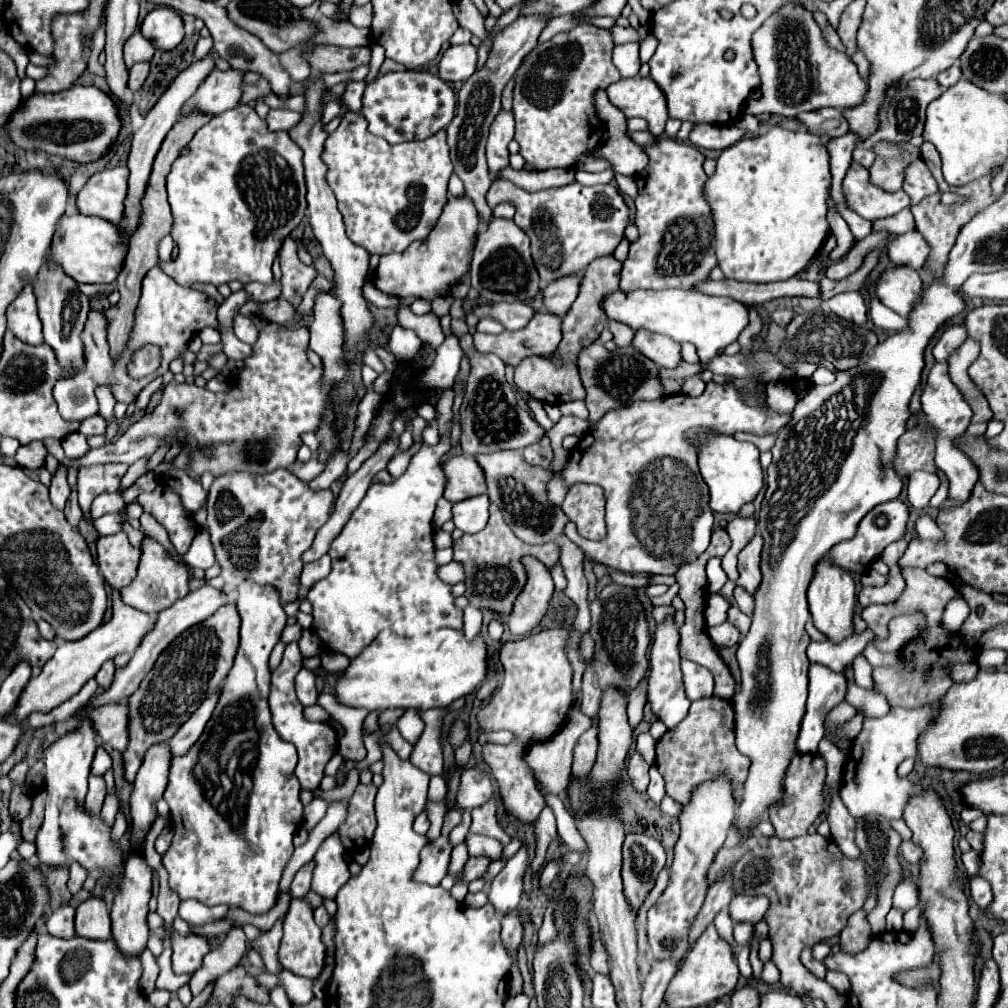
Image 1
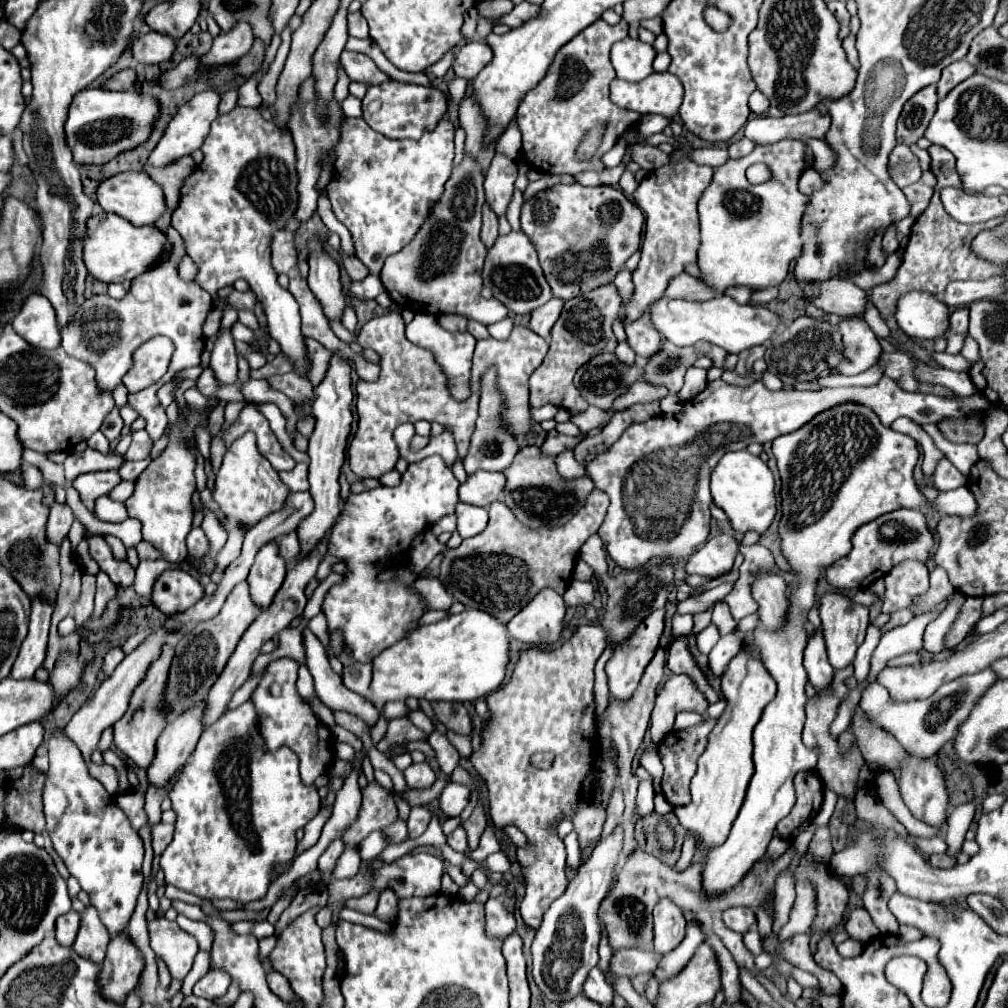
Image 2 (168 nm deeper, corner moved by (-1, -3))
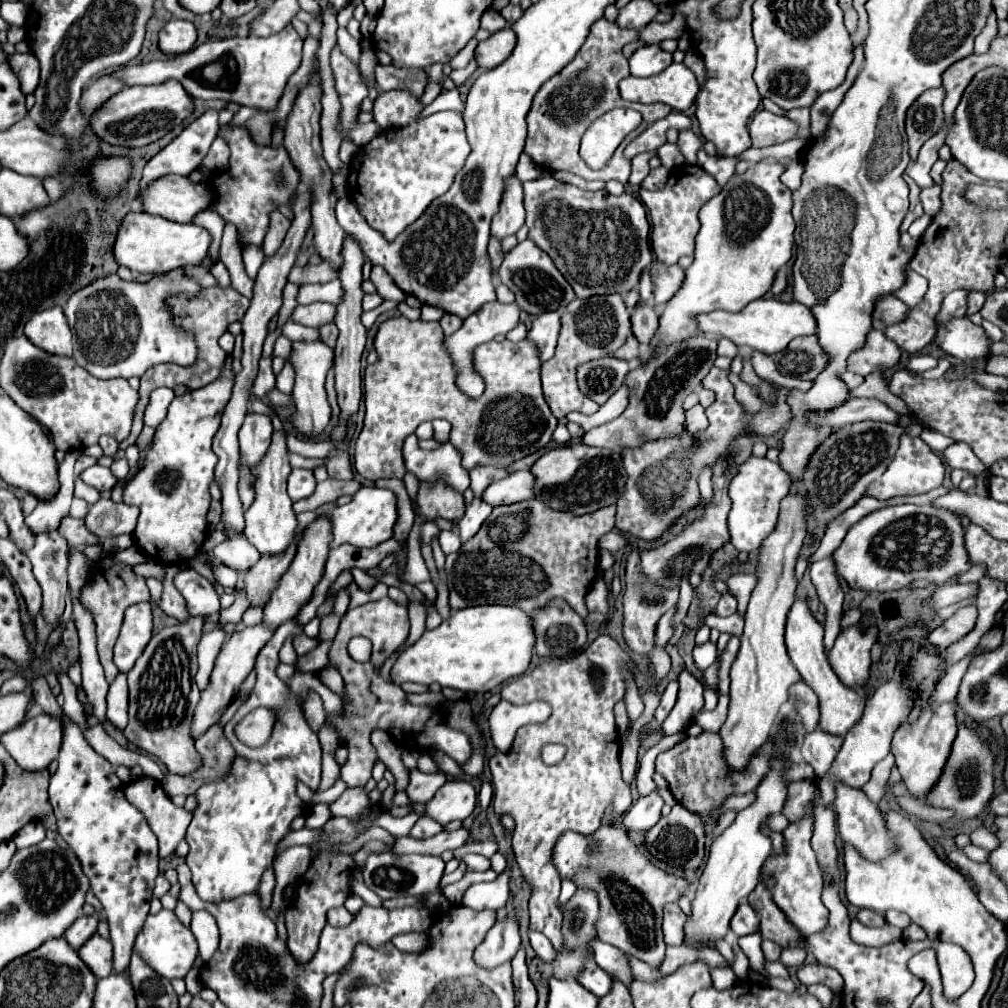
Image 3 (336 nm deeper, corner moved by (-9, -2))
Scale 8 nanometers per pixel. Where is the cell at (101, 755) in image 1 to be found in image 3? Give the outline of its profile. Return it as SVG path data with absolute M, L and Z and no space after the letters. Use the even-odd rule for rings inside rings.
M120 673L116 681L110 685L108 695L108 721L112 721L118 729L124 729L128 723L128 683L126 683L126 673Z

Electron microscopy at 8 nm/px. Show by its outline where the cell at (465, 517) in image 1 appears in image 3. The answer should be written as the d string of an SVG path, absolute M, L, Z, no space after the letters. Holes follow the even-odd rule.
M474 499L466 507L466 513L460 519L460 523L458 523L458 535L460 535L462 543L466 543L468 539L474 537L474 533L478 533L482 523L488 519L490 511L492 511L492 507L486 501L482 501L482 499Z

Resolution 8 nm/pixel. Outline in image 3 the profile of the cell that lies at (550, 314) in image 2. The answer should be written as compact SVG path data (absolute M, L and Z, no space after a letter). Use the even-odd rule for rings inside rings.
M548 311L534 319L528 331L528 339L536 343L542 363L546 363L554 355L558 333L560 333L560 313L558 311Z

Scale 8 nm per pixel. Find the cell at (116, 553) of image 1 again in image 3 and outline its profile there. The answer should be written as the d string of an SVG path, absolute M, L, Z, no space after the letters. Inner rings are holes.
M66 515L66 519L62 519L58 531L62 531L62 535L66 535L66 541L70 543L70 547L74 547L78 551L82 551L86 545L100 543L100 539L86 529L82 519L74 519L70 515Z

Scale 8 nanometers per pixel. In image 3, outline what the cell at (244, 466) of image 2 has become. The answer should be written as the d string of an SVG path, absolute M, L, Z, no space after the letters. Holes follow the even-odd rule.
M248 413L244 419L244 425L240 429L240 451L244 455L246 465L252 469L270 447L272 437L272 419L268 415Z

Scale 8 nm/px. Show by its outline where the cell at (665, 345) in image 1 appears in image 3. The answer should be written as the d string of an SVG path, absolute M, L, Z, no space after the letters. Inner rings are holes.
M638 301L636 307L632 309L630 321L634 321L634 335L640 343L650 343L652 335L658 329L658 315L654 311L654 307L650 303L642 303Z

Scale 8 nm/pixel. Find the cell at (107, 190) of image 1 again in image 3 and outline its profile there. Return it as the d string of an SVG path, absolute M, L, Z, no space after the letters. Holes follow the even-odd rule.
M166 175L146 189L142 211L176 223L190 223L196 213L210 207L212 199L212 189L206 183L194 183L190 177Z

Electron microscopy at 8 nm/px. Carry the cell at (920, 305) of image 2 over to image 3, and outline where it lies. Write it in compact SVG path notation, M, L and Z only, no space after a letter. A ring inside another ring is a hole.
M968 317L952 319L946 325L936 325L936 343L960 361L988 359L992 345L986 331L980 325L974 325Z

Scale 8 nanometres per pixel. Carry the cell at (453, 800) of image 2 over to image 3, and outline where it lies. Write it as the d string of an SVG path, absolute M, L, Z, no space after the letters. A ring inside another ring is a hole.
M454 779L444 783L438 789L438 795L434 795L430 803L426 803L424 815L438 821L440 825L446 825L454 819L458 821L466 819L474 811L474 803L476 803L474 787L468 781Z

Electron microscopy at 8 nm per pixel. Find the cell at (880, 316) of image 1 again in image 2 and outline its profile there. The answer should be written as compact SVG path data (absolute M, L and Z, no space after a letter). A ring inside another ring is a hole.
M933 352L931 356L942 368L966 373L970 369L970 364L968 364L968 361L964 357L960 356L960 354L951 355L946 352Z

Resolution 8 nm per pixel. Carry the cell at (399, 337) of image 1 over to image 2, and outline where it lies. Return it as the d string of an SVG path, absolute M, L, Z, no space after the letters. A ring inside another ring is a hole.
M418 312L414 316L414 320L410 324L406 324L406 338L410 342L414 342L416 346L432 350L434 356L440 358L440 366L444 368L444 372L448 376L448 388L456 400L466 400L470 396L468 378L470 378L470 366L472 366L472 352L474 352L474 344L476 344L474 336L470 336L468 332L454 332L454 334L446 332L442 326L438 326L434 322L434 316Z

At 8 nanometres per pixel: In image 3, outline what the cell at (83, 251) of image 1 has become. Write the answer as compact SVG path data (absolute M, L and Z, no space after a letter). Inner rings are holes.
M128 213L116 235L114 257L118 265L126 265L138 273L168 273L184 265L200 265L208 257L210 233L198 225L180 225L158 215Z

